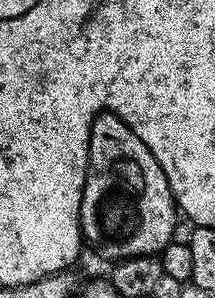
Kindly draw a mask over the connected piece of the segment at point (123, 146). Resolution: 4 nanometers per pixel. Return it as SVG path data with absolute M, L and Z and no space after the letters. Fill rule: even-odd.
M102 111L94 117L92 128L90 129L90 141L88 142L88 176L84 182L84 192L82 193L82 209L80 210L80 233L85 244L88 243L101 255L104 259L112 259L111 261L119 261L121 259L129 259L130 257L142 257L143 255L159 255L169 243L173 242L176 231L176 215L178 219L178 208L176 206L176 198L172 195L170 185L166 181L166 173L162 173L162 165L158 165L158 161L154 161L154 153L150 153L150 149L146 149L146 145L142 145L142 141L138 141L138 137L130 129L130 125L126 125L126 121L122 121L114 113Z

